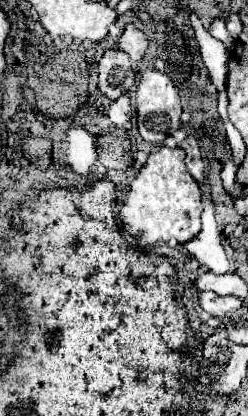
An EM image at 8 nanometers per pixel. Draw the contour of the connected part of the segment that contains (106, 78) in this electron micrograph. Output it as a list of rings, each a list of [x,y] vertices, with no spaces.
[[[106,49],[96,61],[96,81],[100,81],[100,91],[110,100],[128,93],[136,85],[136,75],[138,73],[132,67],[128,55],[120,49]]]

